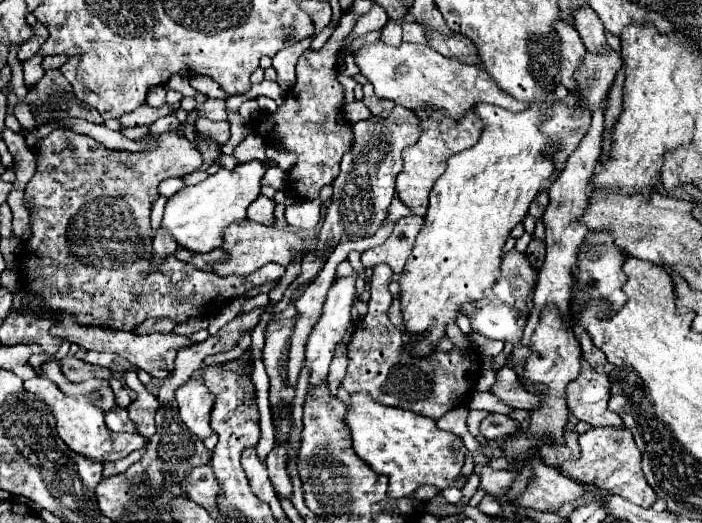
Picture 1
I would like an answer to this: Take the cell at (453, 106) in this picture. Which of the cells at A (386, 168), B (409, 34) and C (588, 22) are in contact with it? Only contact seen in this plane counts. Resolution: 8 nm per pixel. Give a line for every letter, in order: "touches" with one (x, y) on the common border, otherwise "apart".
A: touches (404, 107)
B: touches (414, 42)
C: apart

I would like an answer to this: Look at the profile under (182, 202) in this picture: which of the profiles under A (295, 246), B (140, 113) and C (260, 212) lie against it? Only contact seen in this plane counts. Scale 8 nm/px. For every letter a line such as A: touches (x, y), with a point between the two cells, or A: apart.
A: touches (228, 227)
B: apart
C: touches (249, 205)

